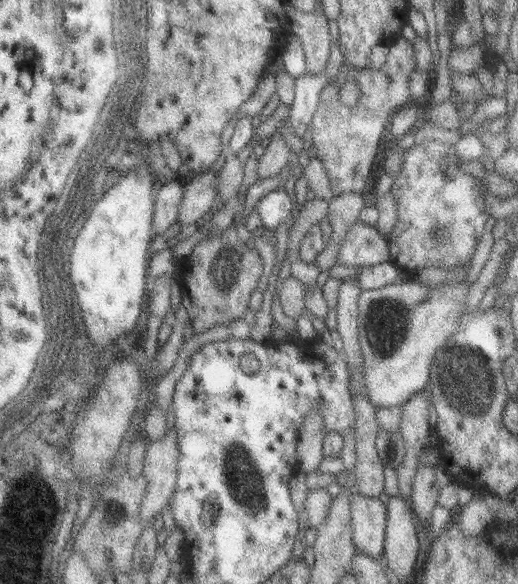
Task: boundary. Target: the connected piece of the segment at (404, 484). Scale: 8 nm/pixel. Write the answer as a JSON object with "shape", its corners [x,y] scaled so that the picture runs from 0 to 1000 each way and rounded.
{"shape":[[[817,664],[772,695],[774,723],[768,728],[768,740],[778,750],[778,786],[763,801],[763,810],[766,849],[778,858],[790,856],[797,815],[807,800],[809,774],[820,764],[828,745],[828,700],[820,676]]]}

